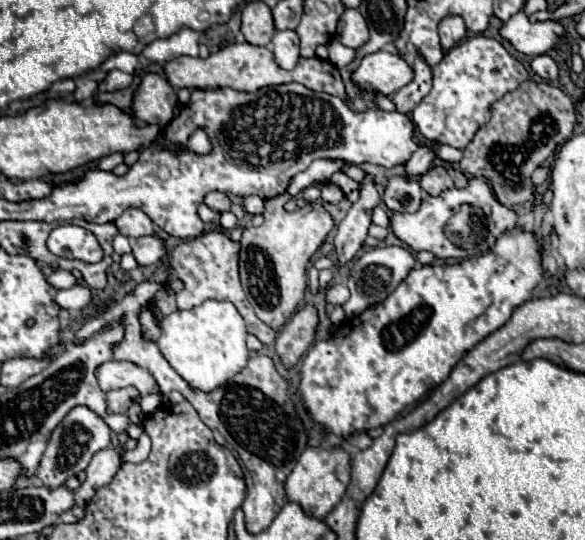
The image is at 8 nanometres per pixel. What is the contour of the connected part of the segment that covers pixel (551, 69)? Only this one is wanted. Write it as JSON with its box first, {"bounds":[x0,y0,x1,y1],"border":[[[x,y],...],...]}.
{"bounds":[531,54,557,80],"border":[[[541,54],[541,56],[535,56],[531,60],[531,70],[541,76],[543,80],[555,80],[557,78],[557,64],[551,56],[547,54]]]}

